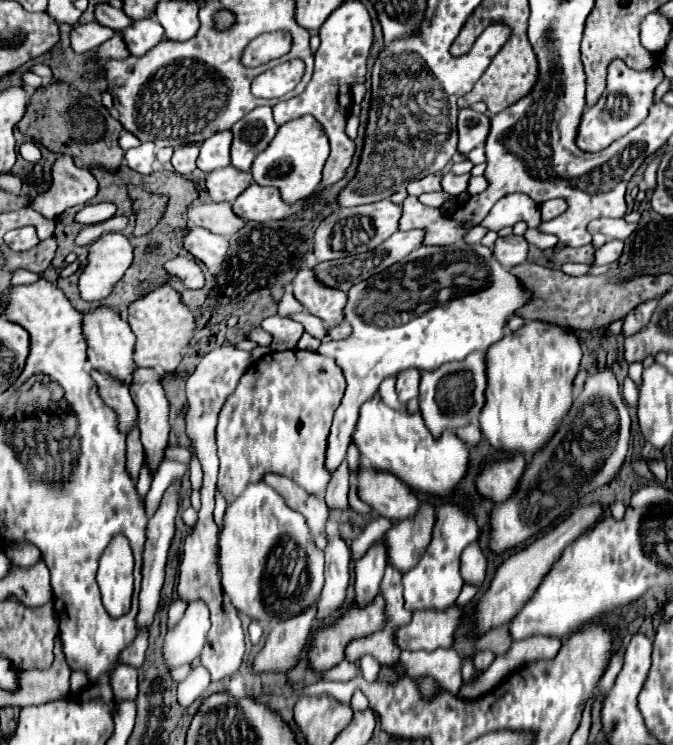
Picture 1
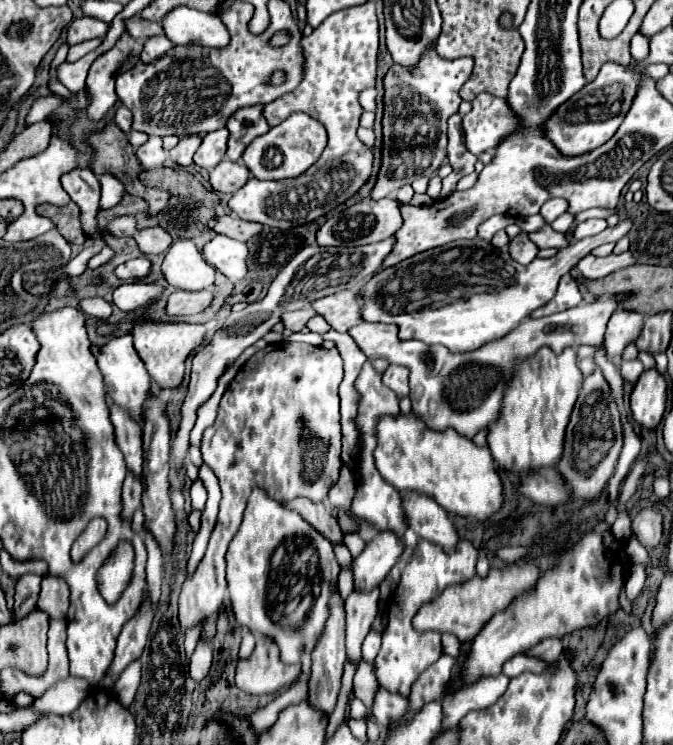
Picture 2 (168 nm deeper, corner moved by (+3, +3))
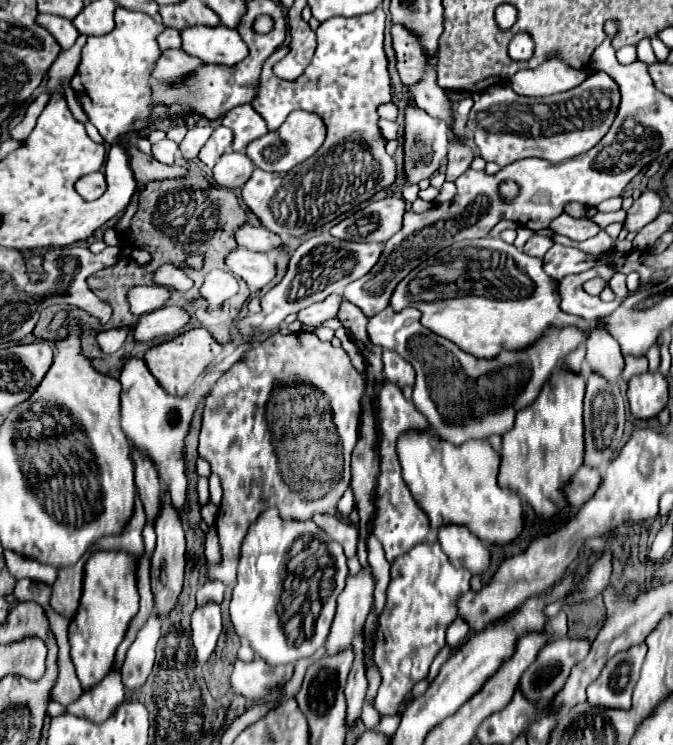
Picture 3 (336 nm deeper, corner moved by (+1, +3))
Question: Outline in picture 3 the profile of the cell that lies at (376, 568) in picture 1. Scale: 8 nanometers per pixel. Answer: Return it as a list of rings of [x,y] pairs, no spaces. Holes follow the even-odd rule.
[[[359,632],[359,636],[355,636],[355,644],[353,644],[353,652],[355,652],[355,660],[347,678],[347,686],[345,686],[345,698],[347,698],[347,724],[353,724],[359,714],[361,714],[361,706],[365,704],[365,690],[367,690],[367,678],[365,678],[365,666],[363,666],[363,632]]]

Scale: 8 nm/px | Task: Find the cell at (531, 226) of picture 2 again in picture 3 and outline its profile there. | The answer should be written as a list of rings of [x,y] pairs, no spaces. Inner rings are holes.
[[[559,214],[559,218],[551,220],[549,228],[557,234],[563,234],[571,240],[587,240],[593,238],[599,232],[599,226],[587,218],[571,218],[569,214]]]

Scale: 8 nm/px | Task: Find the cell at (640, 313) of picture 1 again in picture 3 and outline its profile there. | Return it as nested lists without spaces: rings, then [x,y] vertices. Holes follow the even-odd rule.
[[[598,266],[575,274],[575,276],[565,276],[559,282],[559,296],[561,296],[561,308],[563,312],[571,312],[575,316],[581,316],[585,320],[591,320],[591,316],[609,316],[619,308],[621,300],[613,302],[601,302],[597,296],[589,296],[583,292],[583,282],[596,276],[604,279],[611,279],[613,270],[606,266]]]

